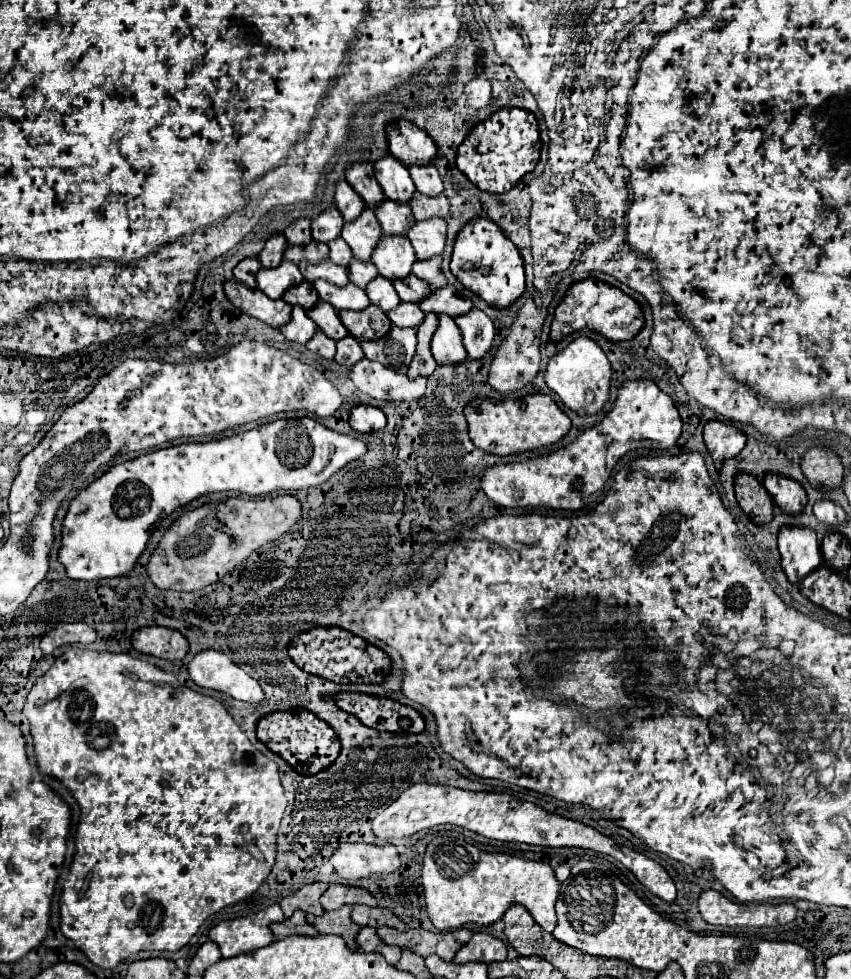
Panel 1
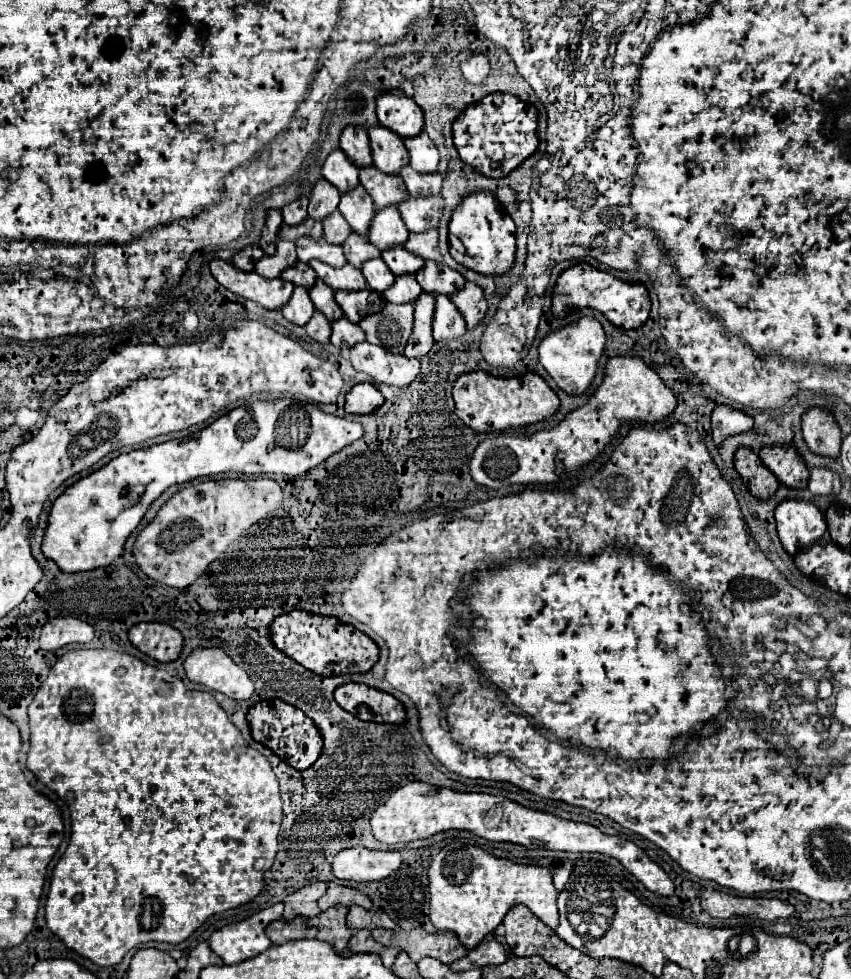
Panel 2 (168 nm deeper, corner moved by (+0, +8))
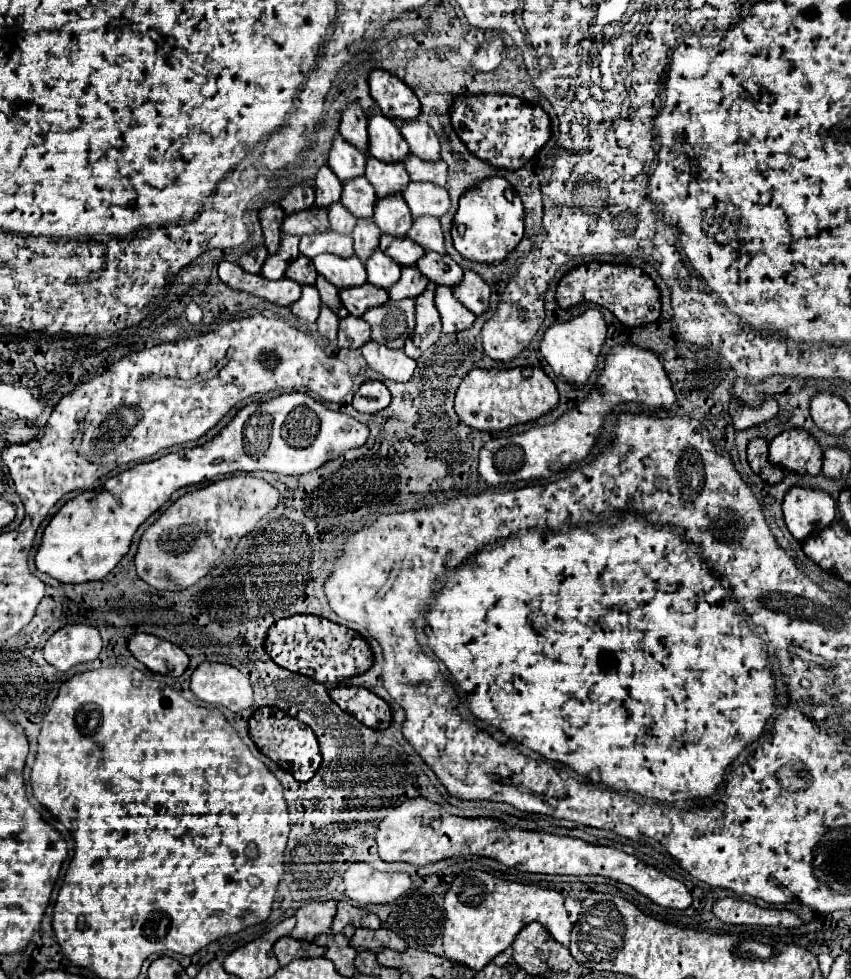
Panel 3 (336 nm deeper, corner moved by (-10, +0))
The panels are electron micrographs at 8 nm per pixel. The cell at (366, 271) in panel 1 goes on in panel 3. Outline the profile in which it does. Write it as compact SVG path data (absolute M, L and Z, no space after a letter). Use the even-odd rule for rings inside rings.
M362 218L356 222L354 232L354 252L356 256L366 262L368 256L378 248L378 240L380 240L380 228L376 228L376 224L372 224L372 218Z

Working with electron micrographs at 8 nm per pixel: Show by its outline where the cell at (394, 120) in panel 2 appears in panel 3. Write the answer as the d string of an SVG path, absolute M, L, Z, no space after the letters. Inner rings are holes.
M372 70L368 76L368 84L372 98L388 118L418 118L420 102L416 94L408 88L408 84L404 84L400 78L386 70Z

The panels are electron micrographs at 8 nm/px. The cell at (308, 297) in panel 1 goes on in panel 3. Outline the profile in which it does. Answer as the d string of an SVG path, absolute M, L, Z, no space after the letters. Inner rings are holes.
M302 254L286 270L286 278L296 280L298 284L314 284L316 276L318 276L318 272L316 272L312 260L302 256Z

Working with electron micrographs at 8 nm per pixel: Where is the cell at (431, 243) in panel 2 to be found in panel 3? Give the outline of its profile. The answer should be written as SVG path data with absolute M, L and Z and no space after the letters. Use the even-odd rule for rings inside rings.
M418 216L412 220L412 226L408 230L408 236L420 244L424 250L434 250L440 254L446 254L444 250L444 236L440 222L434 216Z

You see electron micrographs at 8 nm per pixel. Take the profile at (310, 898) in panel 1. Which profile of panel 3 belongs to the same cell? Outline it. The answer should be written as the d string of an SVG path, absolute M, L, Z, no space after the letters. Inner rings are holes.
M308 902L296 910L296 926L292 938L312 942L318 934L328 934L336 914L336 902Z

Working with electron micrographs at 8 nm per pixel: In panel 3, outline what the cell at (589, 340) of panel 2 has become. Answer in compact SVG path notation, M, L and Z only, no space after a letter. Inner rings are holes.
M590 308L584 314L570 318L566 322L554 322L546 332L540 342L540 354L546 358L546 362L552 366L556 376L562 376L566 382L574 386L584 386L592 370L596 368L598 354L602 350L602 344L606 340L606 322L600 310Z

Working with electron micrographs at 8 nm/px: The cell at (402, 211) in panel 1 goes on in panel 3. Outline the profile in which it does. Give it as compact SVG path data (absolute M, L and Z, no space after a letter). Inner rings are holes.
M368 156L364 176L374 186L376 196L398 192L404 188L404 184L410 182L408 172L402 162L384 162L384 160L376 160L372 156Z

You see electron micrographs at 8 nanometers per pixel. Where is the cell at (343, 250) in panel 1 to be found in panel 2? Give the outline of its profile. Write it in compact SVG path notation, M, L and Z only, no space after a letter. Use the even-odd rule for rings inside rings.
M334 212L334 216L328 216L322 224L324 224L324 238L334 246L342 246L344 240L352 234L350 226L342 220L340 212Z

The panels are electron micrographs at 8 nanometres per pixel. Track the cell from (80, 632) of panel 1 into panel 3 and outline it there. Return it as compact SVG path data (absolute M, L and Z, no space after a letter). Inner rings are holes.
M70 624L50 636L44 646L44 658L56 670L66 672L76 664L96 660L102 650L100 632L88 624Z

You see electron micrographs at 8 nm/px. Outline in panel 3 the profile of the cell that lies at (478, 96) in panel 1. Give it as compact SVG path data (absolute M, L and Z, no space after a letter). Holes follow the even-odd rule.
M500 36L486 40L484 44L480 44L476 54L472 56L474 68L478 68L480 72L494 70L502 62L502 50L504 50L504 42Z

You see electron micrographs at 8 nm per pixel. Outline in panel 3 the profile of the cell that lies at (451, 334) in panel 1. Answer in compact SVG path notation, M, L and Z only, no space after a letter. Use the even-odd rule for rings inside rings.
M438 284L434 302L436 302L436 308L438 308L440 318L442 318L442 332L452 334L452 332L458 332L458 330L464 330L464 328L472 326L476 316L468 308L464 308L464 304L460 304L454 298L450 286L440 286Z

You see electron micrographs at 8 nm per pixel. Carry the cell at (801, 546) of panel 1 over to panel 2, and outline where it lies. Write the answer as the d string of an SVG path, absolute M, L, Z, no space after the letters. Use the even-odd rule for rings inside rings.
M784 500L776 508L778 538L790 556L820 542L826 534L826 520L822 512L804 500Z

